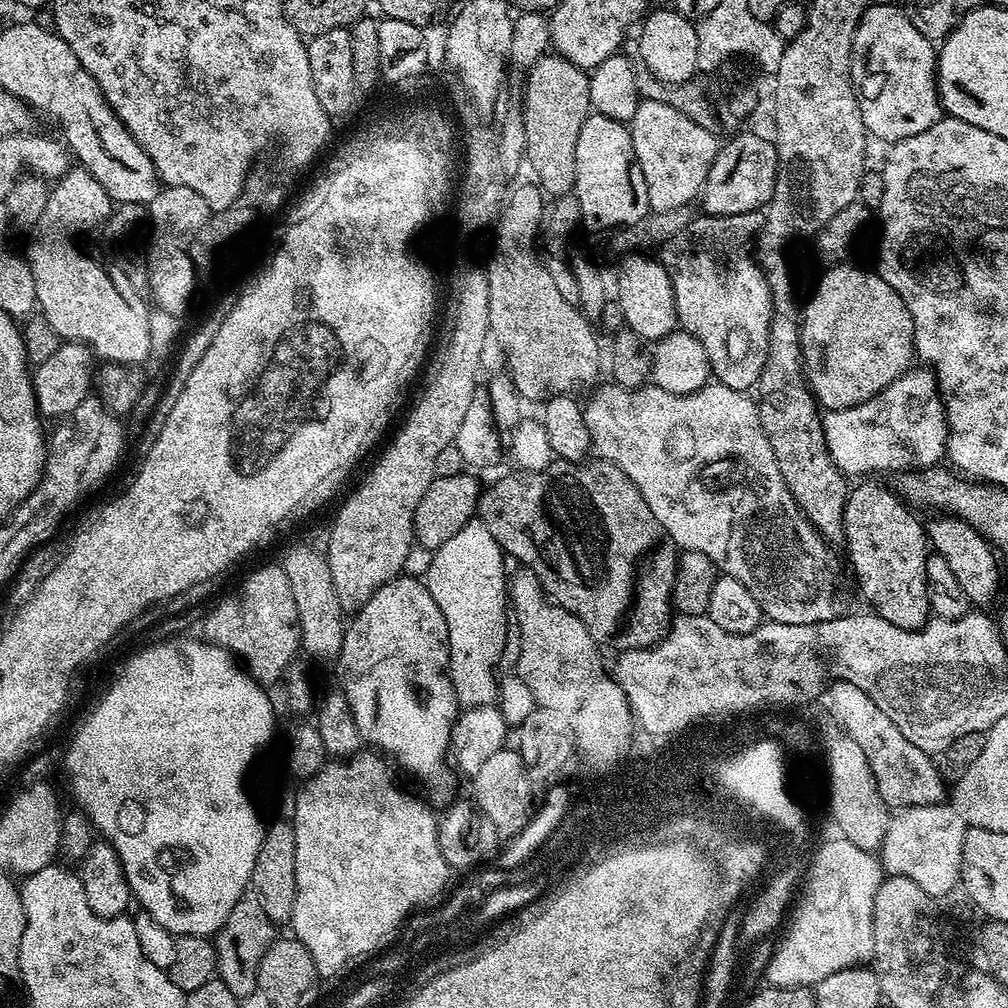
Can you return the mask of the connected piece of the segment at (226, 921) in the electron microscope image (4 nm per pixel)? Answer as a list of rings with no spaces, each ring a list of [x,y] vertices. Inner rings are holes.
[[[245,890],[242,898],[234,902],[234,910],[223,917],[219,930],[214,933],[218,978],[228,987],[230,994],[245,998],[257,989],[258,966],[277,936],[277,925],[266,914],[260,896],[254,890]]]

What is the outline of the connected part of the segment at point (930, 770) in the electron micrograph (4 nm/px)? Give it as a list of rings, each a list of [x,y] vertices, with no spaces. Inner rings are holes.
[[[834,679],[827,685],[827,698],[832,703],[831,711],[835,712],[843,731],[854,738],[858,746],[862,746],[862,754],[866,754],[870,762],[880,797],[889,809],[903,810],[939,804],[945,799],[946,781],[940,775],[937,761],[929,753],[918,750],[918,746],[914,746],[914,742],[910,742],[910,738],[906,738],[906,734],[902,734],[902,730],[898,730],[898,726],[894,726],[894,722],[890,722],[882,710],[878,710],[870,694],[858,690],[858,686],[850,682]]]

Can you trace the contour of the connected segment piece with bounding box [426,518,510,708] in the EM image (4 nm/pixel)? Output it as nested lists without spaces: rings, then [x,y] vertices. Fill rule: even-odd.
[[[473,518],[468,524],[462,526],[452,538],[442,543],[440,548],[435,549],[431,556],[432,561],[428,564],[426,583],[430,590],[430,598],[434,598],[434,602],[438,602],[438,610],[442,610],[442,618],[456,616],[456,620],[460,620],[460,616],[468,616],[468,612],[472,612],[472,616],[476,616],[476,604],[480,604],[480,576],[484,576],[484,572],[488,572],[488,596],[492,596],[492,648],[460,648],[460,644],[464,644],[464,640],[456,640],[456,636],[449,636],[448,676],[452,679],[457,701],[461,705],[470,708],[478,708],[482,704],[495,705],[498,700],[496,667],[500,668],[502,664],[503,647],[506,646],[507,616],[510,613],[509,581],[506,579],[506,572],[504,576],[506,553],[498,546],[494,534],[490,534],[490,530],[486,530],[483,522],[479,518]]]

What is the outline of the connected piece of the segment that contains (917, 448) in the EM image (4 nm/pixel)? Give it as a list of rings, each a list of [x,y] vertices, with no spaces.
[[[924,366],[913,367],[866,402],[849,408],[834,408],[825,411],[822,419],[830,458],[836,463],[838,470],[849,478],[855,478],[855,476],[864,478],[869,475],[867,472],[872,471],[900,474],[905,470],[931,468],[939,465],[946,456],[948,414],[935,375]]]

